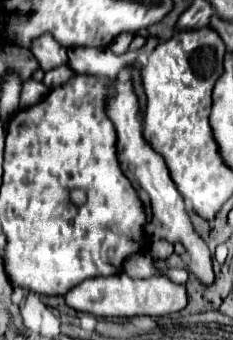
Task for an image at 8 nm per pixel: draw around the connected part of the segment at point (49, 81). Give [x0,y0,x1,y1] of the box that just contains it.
[42,65,74,89]

